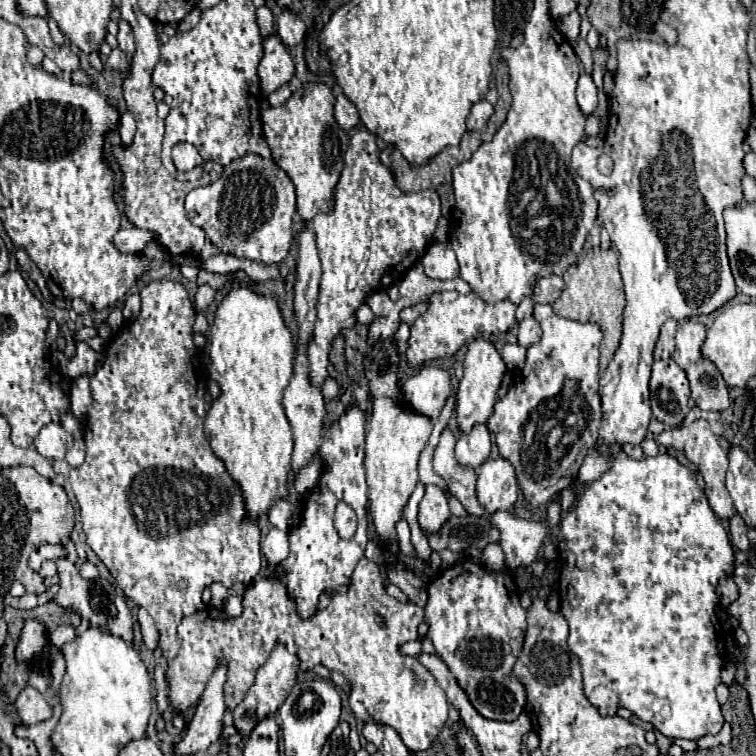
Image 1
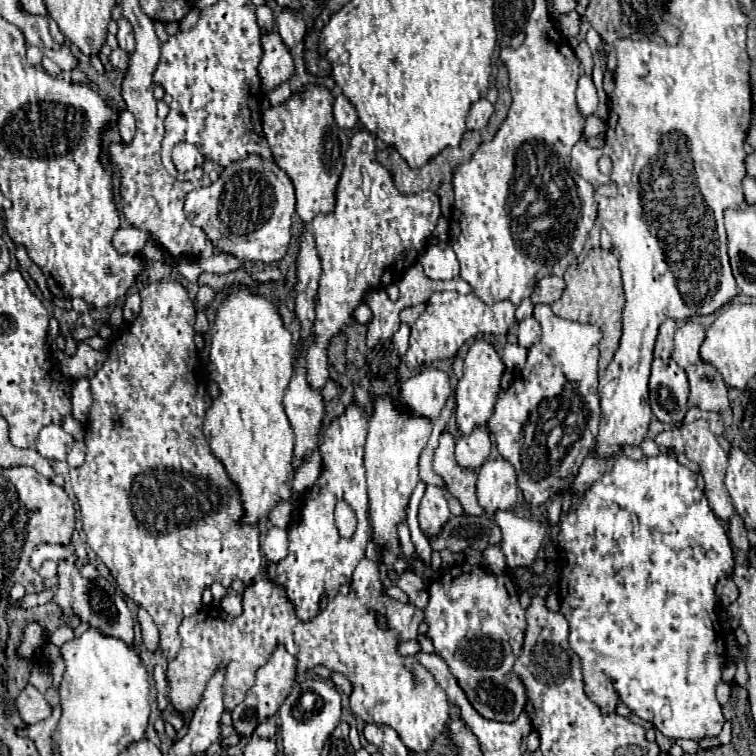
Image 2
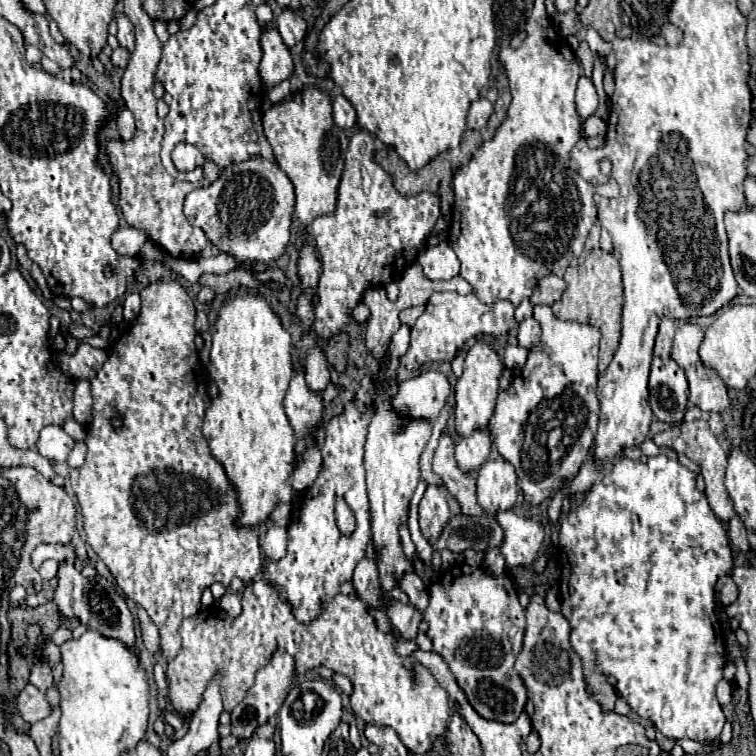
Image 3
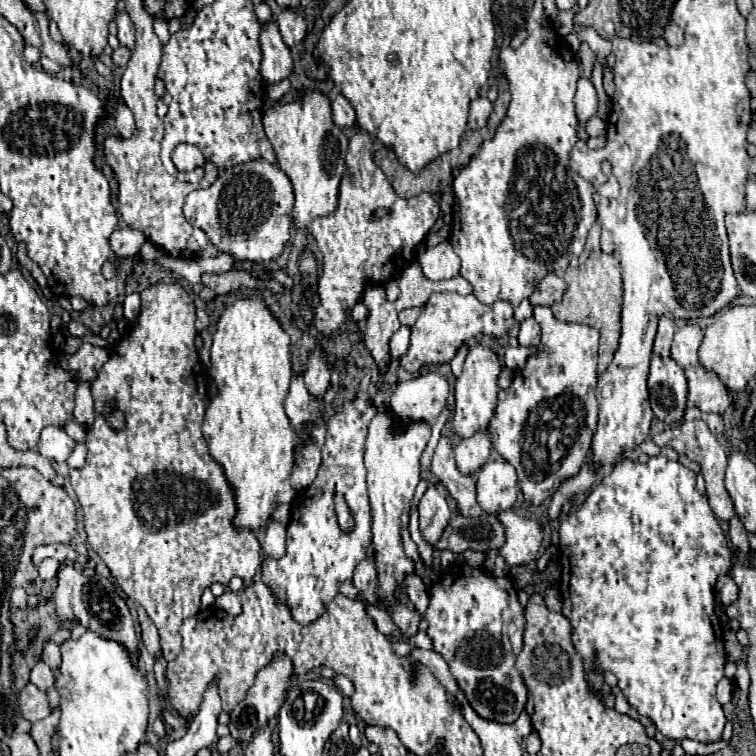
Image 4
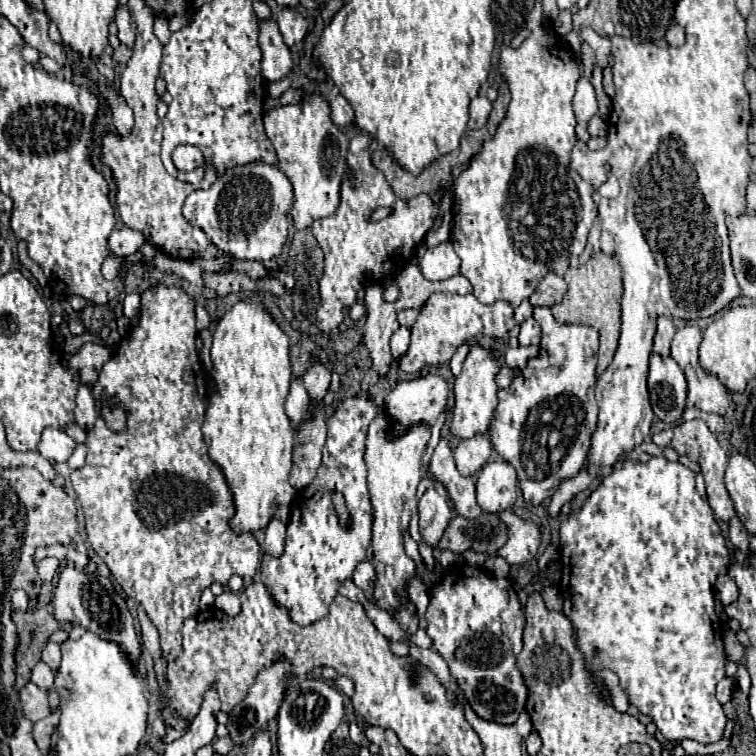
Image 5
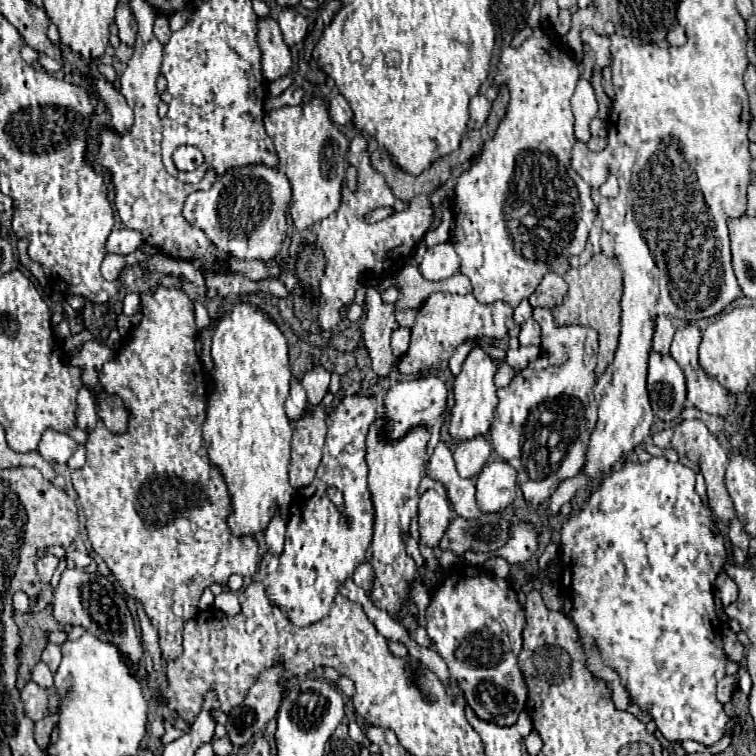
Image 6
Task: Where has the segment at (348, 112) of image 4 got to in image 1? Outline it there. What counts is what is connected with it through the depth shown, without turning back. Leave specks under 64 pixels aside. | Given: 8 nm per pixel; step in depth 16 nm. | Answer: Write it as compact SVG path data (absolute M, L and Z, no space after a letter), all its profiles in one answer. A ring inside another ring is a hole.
M338 94L336 96L336 102L334 102L334 118L336 118L338 126L344 128L344 130L350 130L350 128L358 126L358 122L360 122L354 104L344 94Z

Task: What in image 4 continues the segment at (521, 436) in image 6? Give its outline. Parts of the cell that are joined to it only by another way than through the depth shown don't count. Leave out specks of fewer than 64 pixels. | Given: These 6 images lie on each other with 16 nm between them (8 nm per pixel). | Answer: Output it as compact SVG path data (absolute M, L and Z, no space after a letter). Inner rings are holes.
M536 306L534 318L542 328L538 352L526 362L510 388L498 392L498 406L488 432L496 452L516 468L524 500L538 506L564 480L574 478L588 458L598 422L594 388L600 332L586 324L560 322L548 306Z

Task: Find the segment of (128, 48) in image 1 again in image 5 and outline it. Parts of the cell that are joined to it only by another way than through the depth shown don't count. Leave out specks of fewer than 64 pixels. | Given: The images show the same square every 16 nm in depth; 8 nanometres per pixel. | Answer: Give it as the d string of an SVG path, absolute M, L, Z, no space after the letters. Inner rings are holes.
M126 4L116 10L116 24L118 24L118 38L120 38L120 42L132 48L134 46L134 38L136 38L136 24L134 24Z

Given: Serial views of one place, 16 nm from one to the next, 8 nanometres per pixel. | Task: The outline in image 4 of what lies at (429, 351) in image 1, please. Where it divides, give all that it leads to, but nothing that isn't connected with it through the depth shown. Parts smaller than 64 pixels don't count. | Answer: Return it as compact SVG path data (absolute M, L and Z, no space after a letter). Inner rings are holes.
M440 292L432 294L428 302L424 304L422 314L418 316L416 324L412 326L412 338L408 352L400 358L400 366L406 372L418 372L424 366L430 364L446 364L458 350L458 346L466 344L468 340L480 336L480 334L492 337L502 337L510 330L510 324L514 324L514 308L506 302L494 302L484 306L478 302L474 294L454 294L454 292Z

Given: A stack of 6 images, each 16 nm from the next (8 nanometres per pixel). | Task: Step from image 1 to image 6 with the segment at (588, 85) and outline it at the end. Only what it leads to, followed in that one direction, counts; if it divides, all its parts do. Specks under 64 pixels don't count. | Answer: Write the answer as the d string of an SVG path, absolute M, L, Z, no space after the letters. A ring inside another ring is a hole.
M580 78L576 92L572 96L572 112L574 112L574 136L580 142L588 142L590 140L590 120L596 116L598 112L598 104L596 104L596 96L594 96L594 88L588 80Z

